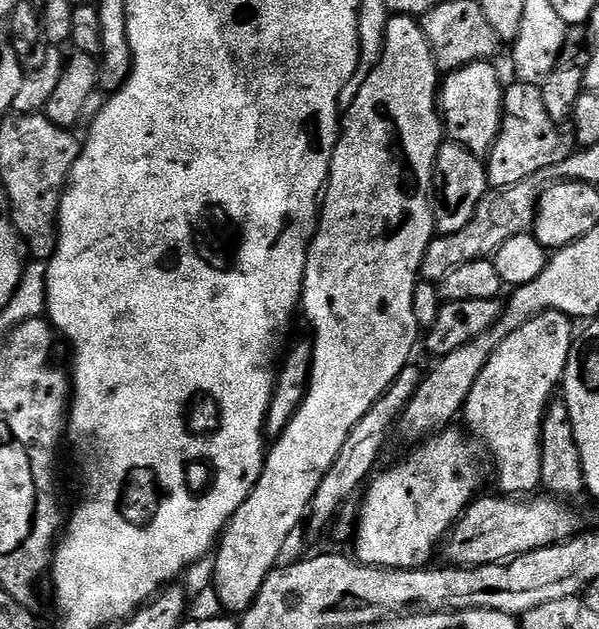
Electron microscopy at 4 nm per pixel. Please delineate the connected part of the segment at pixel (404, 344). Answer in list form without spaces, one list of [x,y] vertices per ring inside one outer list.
[[[394,16],[389,19],[391,22],[386,26],[386,38],[384,34],[384,45],[382,48],[382,57],[378,59],[376,68],[372,72],[372,76],[368,76],[368,80],[364,80],[364,84],[360,88],[360,92],[356,96],[356,100],[352,100],[350,106],[345,107],[344,113],[340,118],[340,129],[338,132],[338,143],[334,149],[334,155],[330,161],[330,177],[326,183],[324,191],[324,197],[320,202],[320,213],[318,215],[318,224],[316,227],[316,233],[314,239],[310,241],[310,251],[306,254],[306,275],[302,281],[302,297],[300,299],[300,310],[301,313],[306,313],[306,318],[310,321],[310,326],[314,329],[314,338],[312,337],[312,357],[310,360],[310,382],[306,386],[306,395],[304,400],[300,404],[300,408],[292,416],[292,420],[284,428],[284,432],[278,435],[277,438],[273,439],[272,445],[266,451],[266,462],[262,466],[260,472],[260,480],[256,480],[256,484],[252,488],[252,492],[248,496],[248,500],[244,500],[244,504],[240,504],[240,508],[236,508],[236,512],[230,518],[226,524],[225,530],[220,535],[220,541],[216,546],[216,553],[213,555],[216,560],[216,568],[214,569],[214,584],[212,587],[213,593],[218,593],[218,598],[227,606],[230,610],[235,612],[241,612],[247,610],[252,604],[252,600],[256,600],[256,592],[260,592],[260,588],[264,584],[264,580],[271,574],[271,572],[279,565],[280,559],[278,557],[282,554],[282,549],[286,546],[286,541],[290,538],[290,533],[297,528],[298,525],[303,525],[304,519],[307,517],[310,502],[316,496],[316,488],[320,488],[320,480],[324,480],[324,476],[328,476],[328,468],[332,468],[332,464],[336,464],[336,456],[340,456],[340,448],[344,448],[344,440],[348,440],[348,432],[352,432],[352,428],[356,428],[356,424],[360,424],[360,416],[364,416],[364,412],[368,412],[368,408],[372,408],[372,404],[376,404],[376,400],[380,400],[380,396],[386,389],[393,384],[396,380],[396,376],[400,376],[400,372],[406,366],[411,365],[412,358],[410,353],[414,350],[414,345],[419,345],[420,342],[420,327],[416,316],[412,312],[412,296],[414,295],[414,288],[420,281],[420,271],[422,269],[422,258],[425,256],[426,249],[429,248],[430,243],[434,241],[436,237],[436,231],[434,228],[434,219],[436,217],[435,207],[432,205],[432,191],[434,189],[434,165],[436,164],[436,156],[438,150],[442,147],[444,141],[444,127],[440,117],[440,111],[438,108],[438,95],[440,93],[440,71],[438,66],[434,62],[434,57],[430,51],[430,45],[428,40],[424,36],[421,25],[413,17],[410,16]]]

